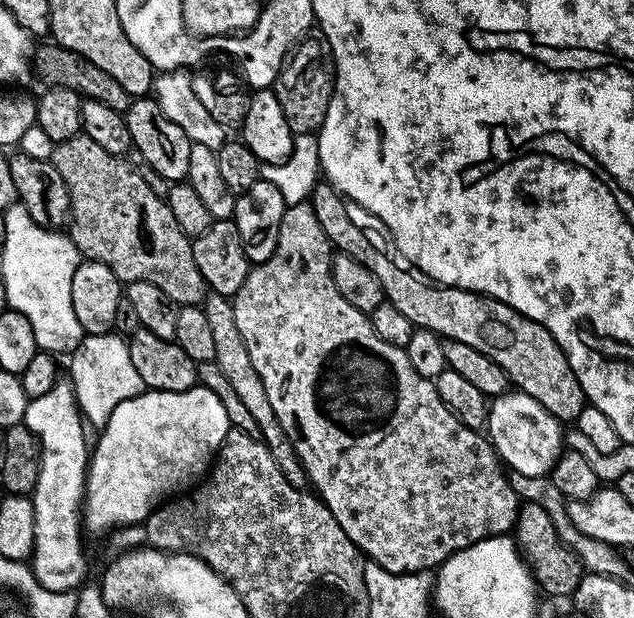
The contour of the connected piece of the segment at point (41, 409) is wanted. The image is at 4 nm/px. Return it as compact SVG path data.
M59 381L44 396L31 399L27 402L23 423L37 436L41 445L40 481L36 481L36 489L30 496L33 505L34 524L34 553L32 556L32 568L37 581L44 585L45 589L58 591L73 591L81 586L74 579L72 586L72 573L80 574L80 559L76 553L84 550L82 535L84 536L84 492L86 490L86 468L88 466L88 443L84 437L84 419L78 408L78 402L74 390L69 382Z

